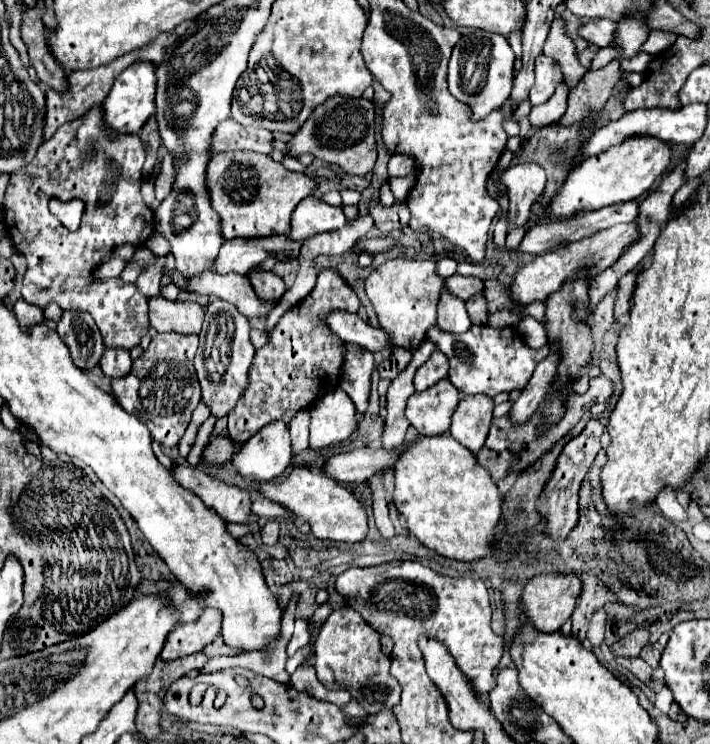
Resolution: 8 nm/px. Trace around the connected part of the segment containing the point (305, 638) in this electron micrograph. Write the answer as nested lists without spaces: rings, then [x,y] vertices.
[[[296,619],[296,629],[294,629],[294,635],[292,635],[288,649],[286,649],[288,657],[292,657],[300,647],[308,645],[312,639],[314,639],[314,633],[310,631],[310,621],[308,619]]]

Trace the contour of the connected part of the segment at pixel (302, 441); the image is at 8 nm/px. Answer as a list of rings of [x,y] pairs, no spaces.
[[[302,411],[290,421],[290,439],[292,439],[292,451],[294,457],[308,449],[308,425],[310,425],[310,413]]]

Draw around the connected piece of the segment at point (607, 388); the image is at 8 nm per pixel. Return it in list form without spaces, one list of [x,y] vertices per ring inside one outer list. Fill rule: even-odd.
[[[594,377],[590,379],[590,387],[584,395],[578,395],[574,391],[568,391],[564,393],[564,405],[566,405],[566,413],[564,417],[558,421],[558,423],[552,423],[552,425],[546,425],[546,429],[542,429],[544,425],[544,413],[542,411],[536,411],[532,415],[532,419],[528,419],[528,423],[512,423],[512,417],[510,415],[504,415],[504,417],[494,417],[492,419],[492,425],[490,425],[490,433],[488,433],[488,439],[484,443],[484,447],[476,453],[476,459],[478,463],[488,469],[488,473],[492,475],[494,481],[500,481],[502,477],[506,477],[508,471],[512,469],[526,469],[530,467],[532,463],[536,463],[540,459],[540,455],[544,451],[548,451],[558,439],[562,439],[578,421],[580,417],[590,411],[590,407],[594,403],[604,403],[608,397],[612,395],[612,385],[604,379],[604,377]]]

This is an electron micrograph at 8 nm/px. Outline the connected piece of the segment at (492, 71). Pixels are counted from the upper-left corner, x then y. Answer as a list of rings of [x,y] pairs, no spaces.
[[[470,31],[454,47],[450,57],[448,65],[450,93],[458,101],[470,105],[472,117],[482,119],[508,99],[512,91],[512,73],[514,73],[514,51],[510,49],[506,37],[488,31]]]

